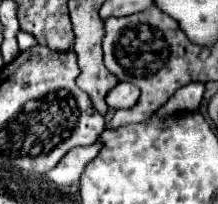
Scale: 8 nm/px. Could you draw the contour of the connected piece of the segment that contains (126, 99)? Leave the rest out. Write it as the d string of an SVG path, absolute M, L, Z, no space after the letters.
M118 82L106 96L106 104L110 108L132 108L140 96L140 90L130 82Z

